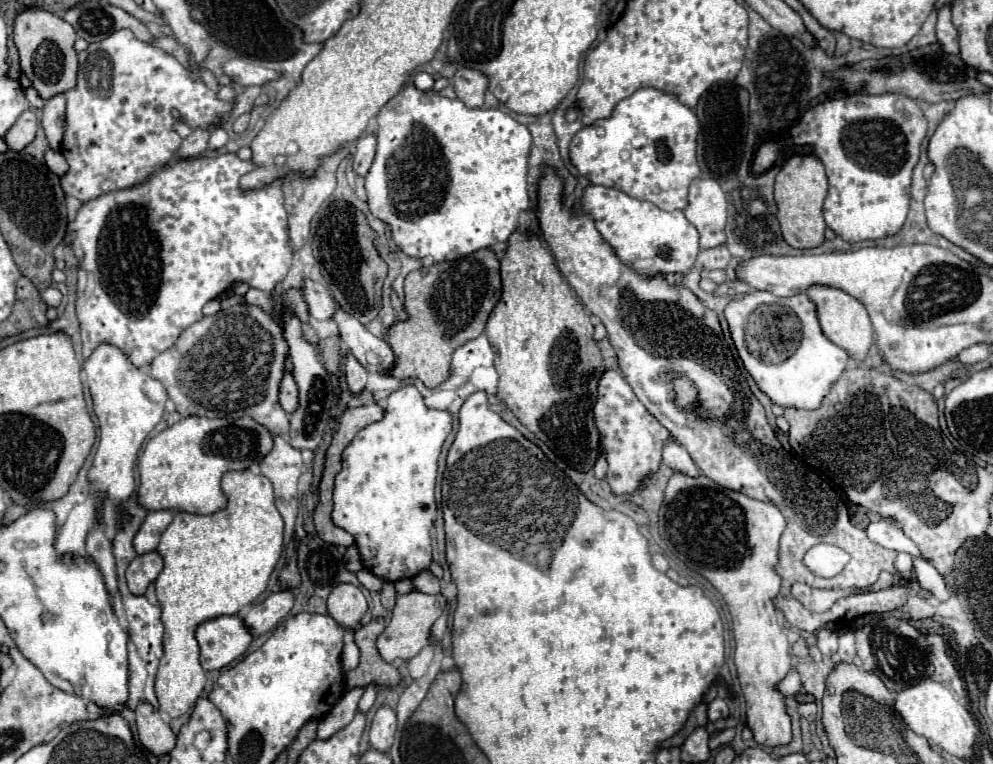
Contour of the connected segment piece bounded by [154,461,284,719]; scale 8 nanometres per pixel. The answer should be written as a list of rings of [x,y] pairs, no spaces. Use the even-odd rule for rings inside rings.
[[[260,461],[252,463],[243,471],[228,471],[222,475],[222,491],[226,493],[226,507],[212,515],[188,515],[176,513],[172,523],[166,527],[158,553],[164,559],[164,569],[156,579],[156,595],[162,607],[162,623],[166,627],[164,635],[164,657],[160,659],[160,667],[156,673],[156,697],[160,703],[160,711],[166,711],[172,719],[184,715],[194,707],[200,697],[206,677],[200,667],[200,649],[194,639],[194,631],[200,623],[220,617],[220,615],[236,615],[244,605],[250,605],[268,583],[268,577],[282,553],[282,531],[284,521],[274,505],[274,489],[270,479],[260,473]]]

